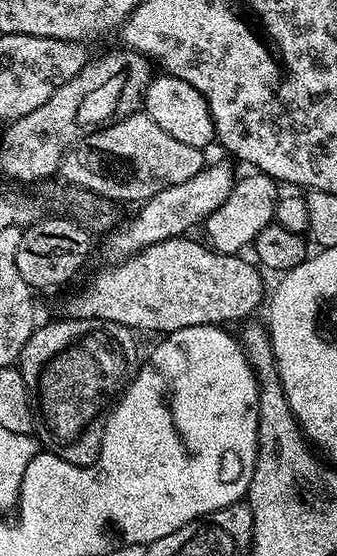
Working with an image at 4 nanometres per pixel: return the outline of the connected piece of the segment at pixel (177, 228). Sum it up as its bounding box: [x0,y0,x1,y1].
[105,162,235,261]

